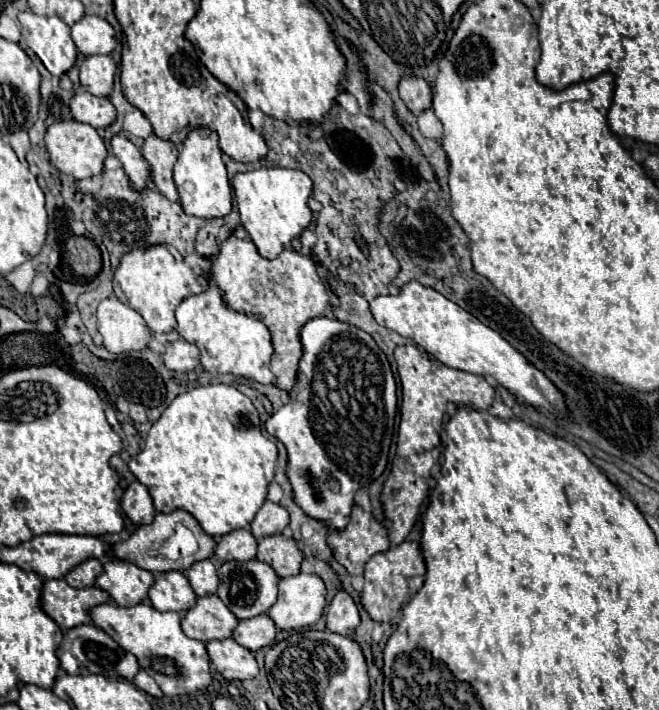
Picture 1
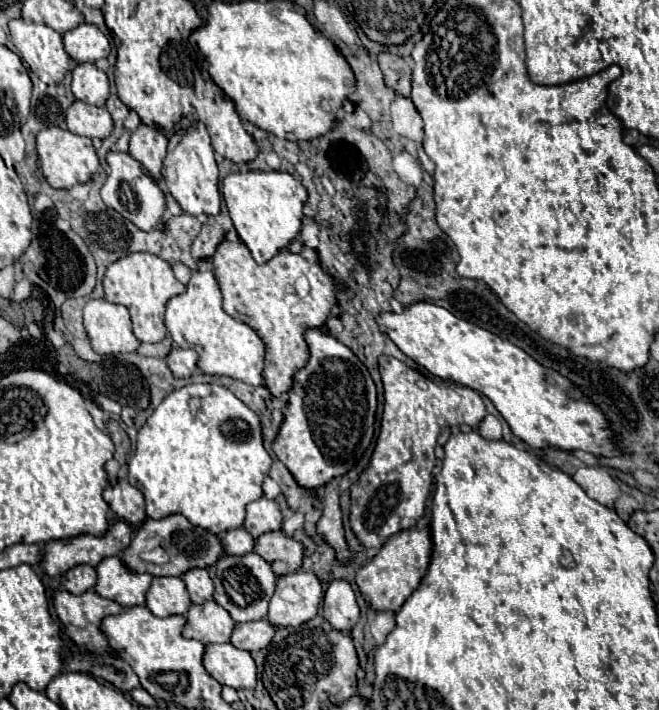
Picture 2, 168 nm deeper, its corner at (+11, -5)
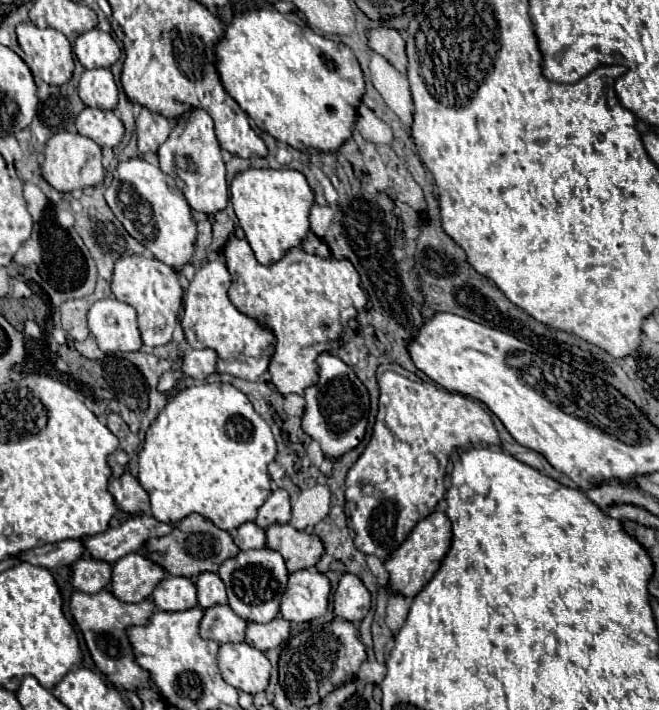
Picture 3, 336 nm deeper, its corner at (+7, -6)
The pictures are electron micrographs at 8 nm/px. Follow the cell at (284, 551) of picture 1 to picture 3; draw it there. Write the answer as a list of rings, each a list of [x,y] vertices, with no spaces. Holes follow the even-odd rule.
[[[275,523],[267,529],[267,547],[279,551],[285,557],[289,573],[313,567],[325,551],[317,535],[299,531],[289,523]]]

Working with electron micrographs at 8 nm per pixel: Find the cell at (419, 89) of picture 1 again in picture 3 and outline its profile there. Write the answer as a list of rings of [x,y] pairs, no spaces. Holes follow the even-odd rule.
[[[379,25],[375,29],[369,29],[367,31],[367,43],[369,47],[383,55],[397,71],[405,73],[405,41],[401,37],[401,33],[393,27],[385,27],[385,25]]]

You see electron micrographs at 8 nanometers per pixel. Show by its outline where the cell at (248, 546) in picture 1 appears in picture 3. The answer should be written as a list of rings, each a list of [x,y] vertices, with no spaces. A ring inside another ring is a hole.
[[[253,521],[243,523],[233,531],[235,543],[239,549],[263,549],[265,547],[265,529],[255,525]]]

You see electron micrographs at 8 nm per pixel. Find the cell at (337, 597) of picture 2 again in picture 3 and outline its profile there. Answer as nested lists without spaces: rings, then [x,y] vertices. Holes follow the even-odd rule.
[[[345,573],[337,585],[333,605],[335,605],[337,617],[353,621],[355,625],[359,625],[361,619],[371,609],[371,595],[357,575]]]

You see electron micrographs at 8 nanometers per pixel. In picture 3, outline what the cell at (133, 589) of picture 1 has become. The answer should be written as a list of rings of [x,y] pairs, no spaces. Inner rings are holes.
[[[129,553],[113,565],[111,591],[125,603],[139,603],[147,599],[163,579],[165,571],[161,565],[151,561],[145,553]]]

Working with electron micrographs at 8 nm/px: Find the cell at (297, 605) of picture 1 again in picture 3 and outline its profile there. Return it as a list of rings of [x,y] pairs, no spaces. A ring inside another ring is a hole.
[[[303,569],[289,575],[281,615],[287,621],[311,621],[323,617],[329,605],[329,579],[317,569]]]

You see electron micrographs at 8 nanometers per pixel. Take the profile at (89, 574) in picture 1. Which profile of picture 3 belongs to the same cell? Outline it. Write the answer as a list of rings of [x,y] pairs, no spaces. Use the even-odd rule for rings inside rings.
[[[81,557],[73,565],[73,585],[85,593],[99,593],[111,583],[111,569],[113,565],[107,561]]]

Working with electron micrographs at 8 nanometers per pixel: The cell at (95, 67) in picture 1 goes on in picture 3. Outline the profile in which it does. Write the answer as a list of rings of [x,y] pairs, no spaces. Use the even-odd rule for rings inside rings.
[[[109,69],[85,71],[79,79],[79,97],[87,107],[111,111],[117,107],[119,91]]]

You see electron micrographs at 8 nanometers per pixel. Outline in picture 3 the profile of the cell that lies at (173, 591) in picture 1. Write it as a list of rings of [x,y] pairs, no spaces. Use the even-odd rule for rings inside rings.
[[[167,575],[155,587],[151,599],[163,611],[187,611],[197,605],[197,587],[189,577]]]

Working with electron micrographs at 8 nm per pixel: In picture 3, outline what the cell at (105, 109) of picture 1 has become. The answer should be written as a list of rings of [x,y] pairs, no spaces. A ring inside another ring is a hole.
[[[85,107],[75,121],[77,131],[83,137],[93,139],[99,147],[117,147],[123,141],[125,127],[113,111],[101,111]]]

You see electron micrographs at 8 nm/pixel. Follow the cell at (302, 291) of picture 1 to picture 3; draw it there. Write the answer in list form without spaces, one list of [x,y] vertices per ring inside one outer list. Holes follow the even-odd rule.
[[[229,239],[223,249],[231,273],[231,303],[261,325],[273,329],[277,337],[275,353],[269,363],[269,375],[281,395],[303,391],[319,381],[317,355],[331,351],[333,343],[341,345],[347,321],[357,317],[367,305],[361,289],[361,277],[349,259],[319,257],[305,253],[301,247],[291,249],[281,261],[261,265],[245,239]]]

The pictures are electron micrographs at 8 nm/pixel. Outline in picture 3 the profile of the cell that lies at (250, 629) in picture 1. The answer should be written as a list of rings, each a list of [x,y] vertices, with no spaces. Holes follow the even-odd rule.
[[[275,617],[269,623],[249,623],[247,625],[247,643],[259,651],[269,651],[279,647],[289,639],[289,621],[283,617]]]

